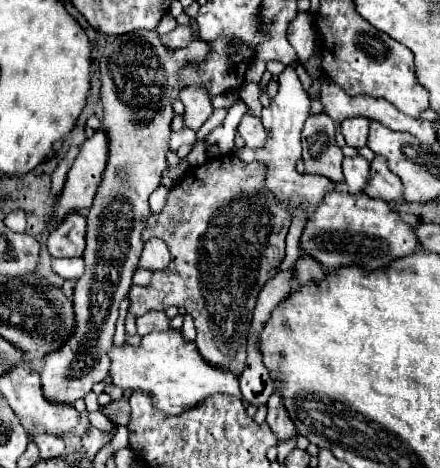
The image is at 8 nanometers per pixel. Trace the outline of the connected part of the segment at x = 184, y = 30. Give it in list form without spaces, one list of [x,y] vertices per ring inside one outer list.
[[[176,26],[176,30],[160,38],[162,38],[162,44],[168,48],[184,48],[194,40],[194,32],[188,26]]]

